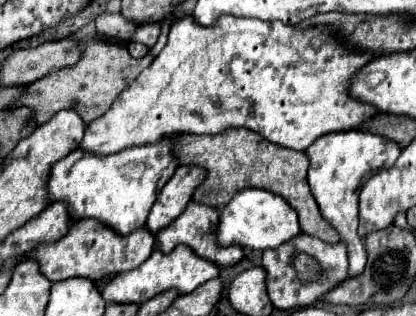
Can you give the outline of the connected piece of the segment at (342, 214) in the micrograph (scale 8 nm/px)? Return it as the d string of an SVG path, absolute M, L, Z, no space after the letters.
M350 129L322 135L314 145L308 147L310 169L308 169L308 183L312 195L320 207L322 217L340 233L340 237L348 243L348 259L350 259L350 277L360 275L366 265L366 251L364 243L358 237L358 193L360 185L380 169L388 169L394 165L396 157L400 157L400 145L368 131Z

